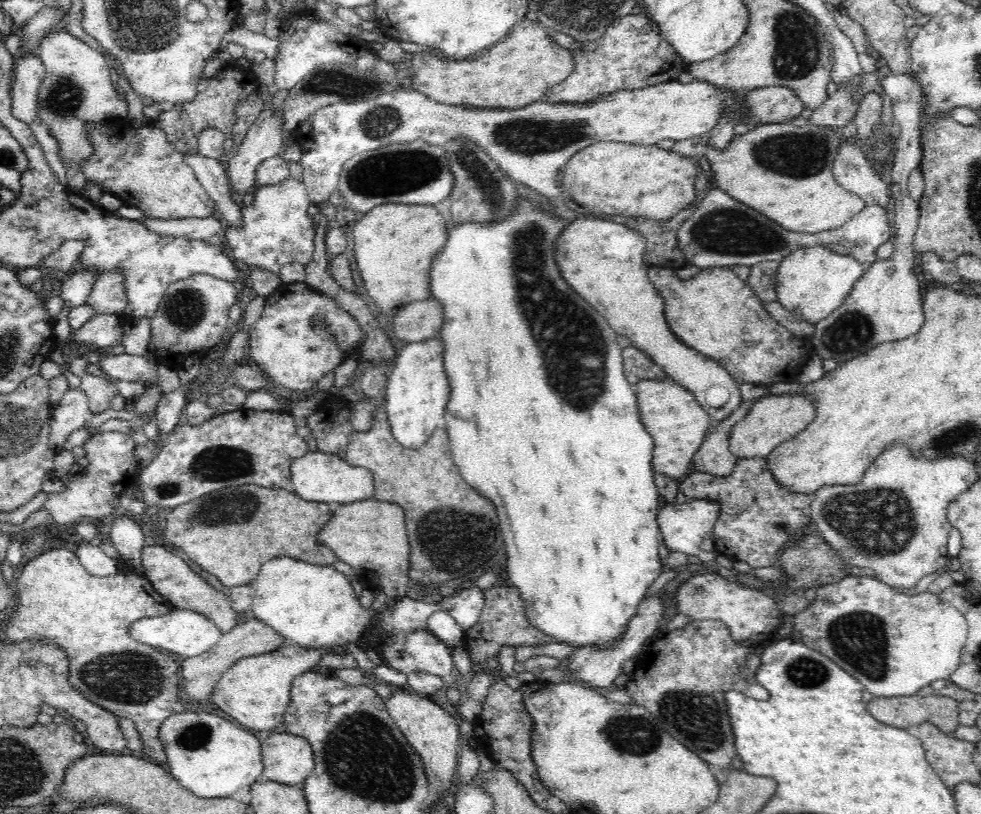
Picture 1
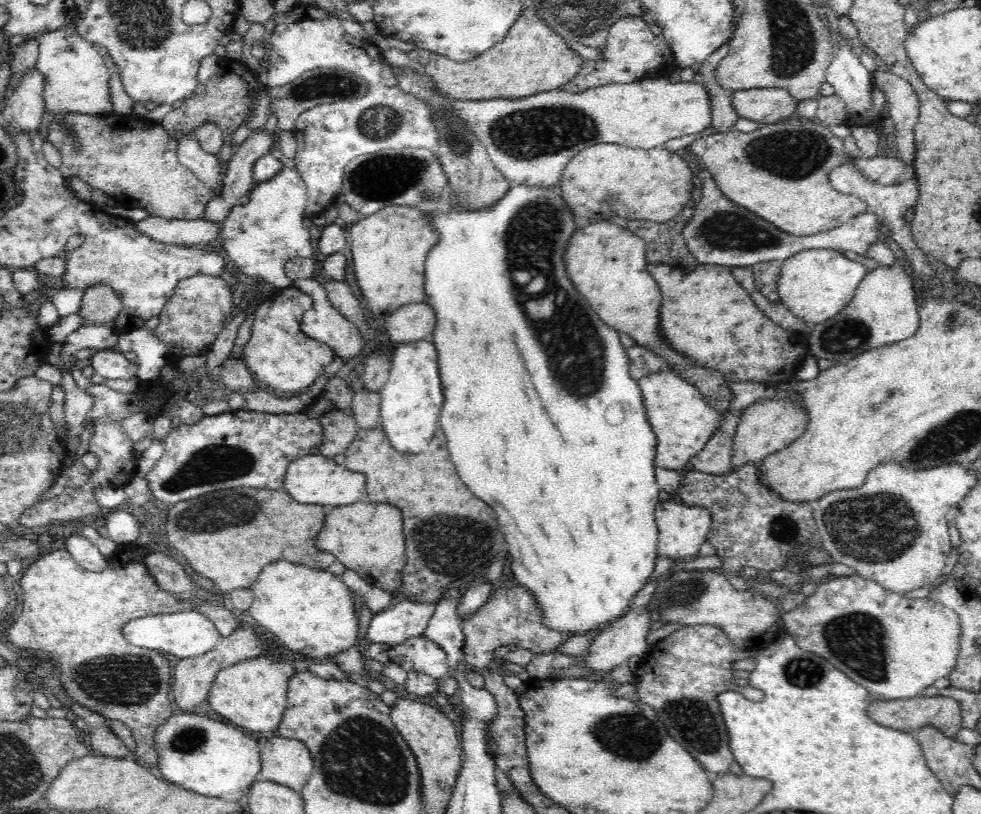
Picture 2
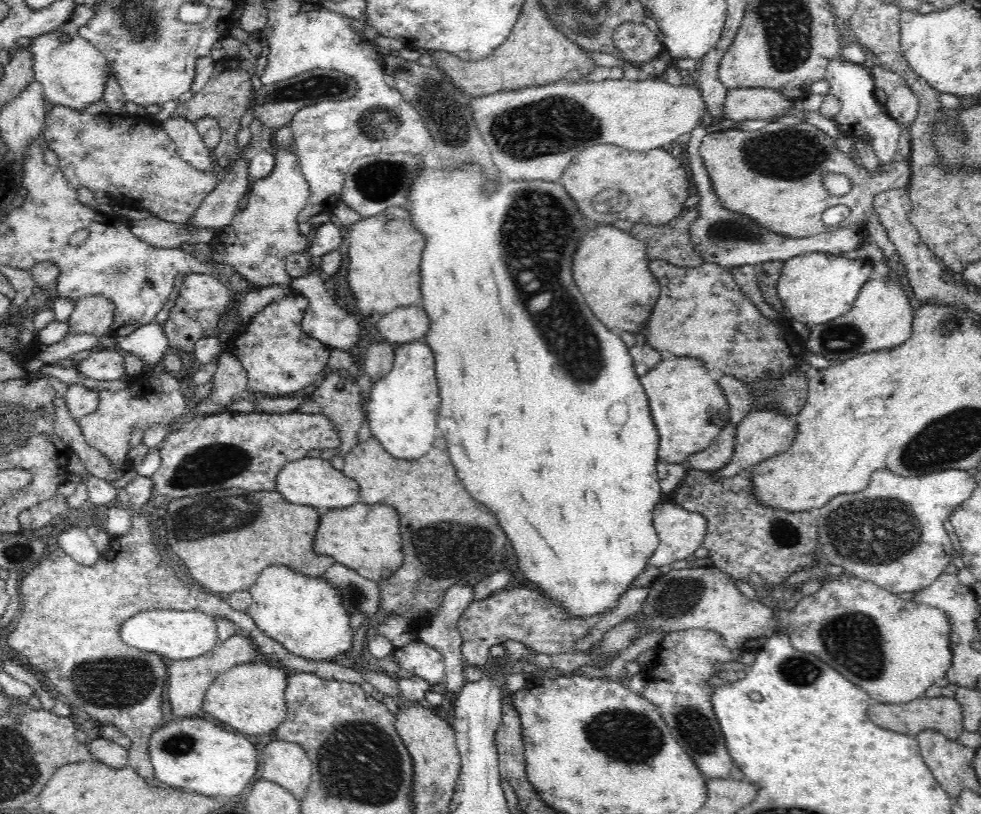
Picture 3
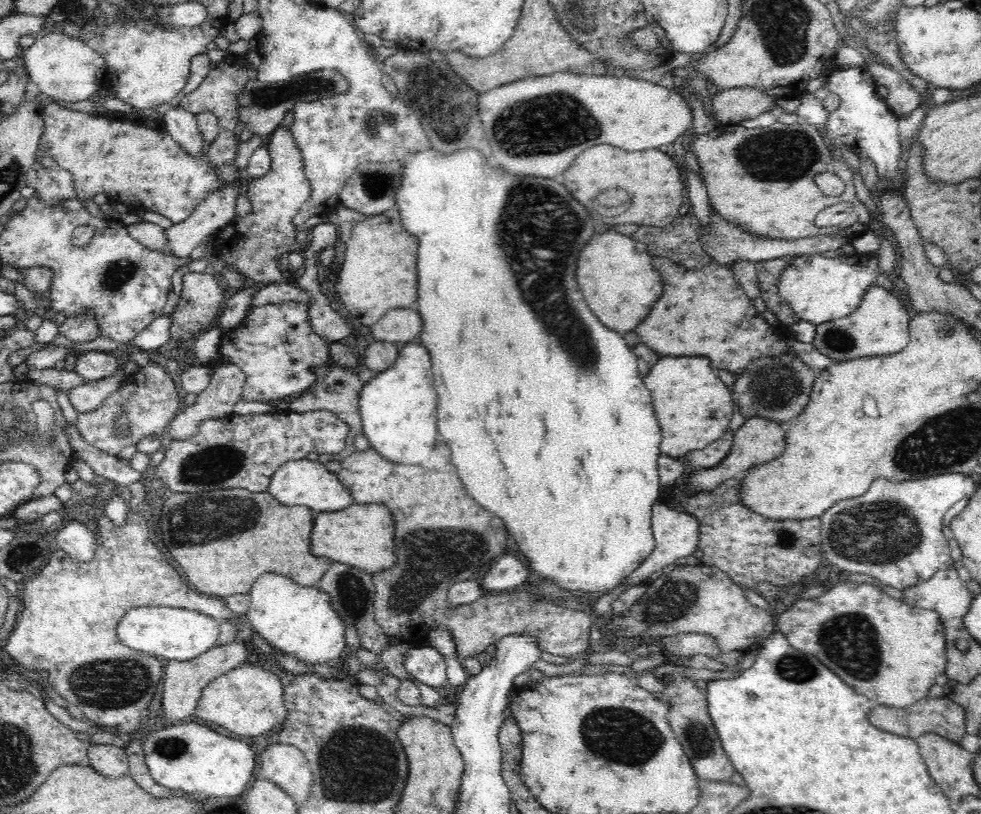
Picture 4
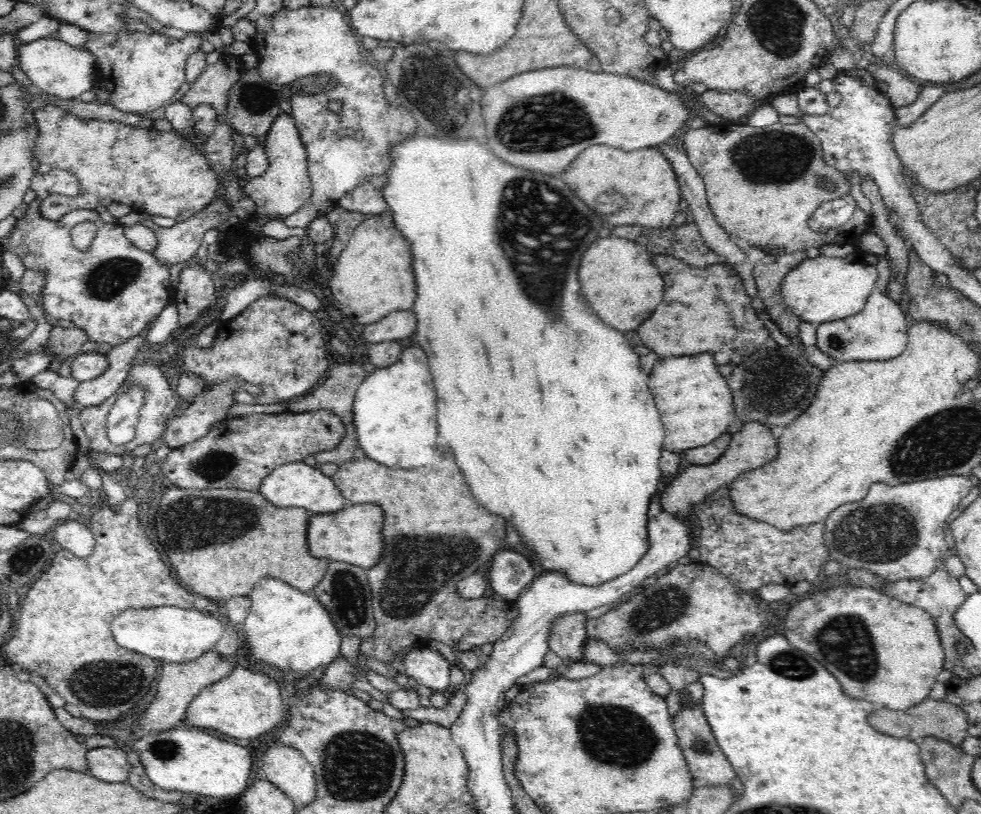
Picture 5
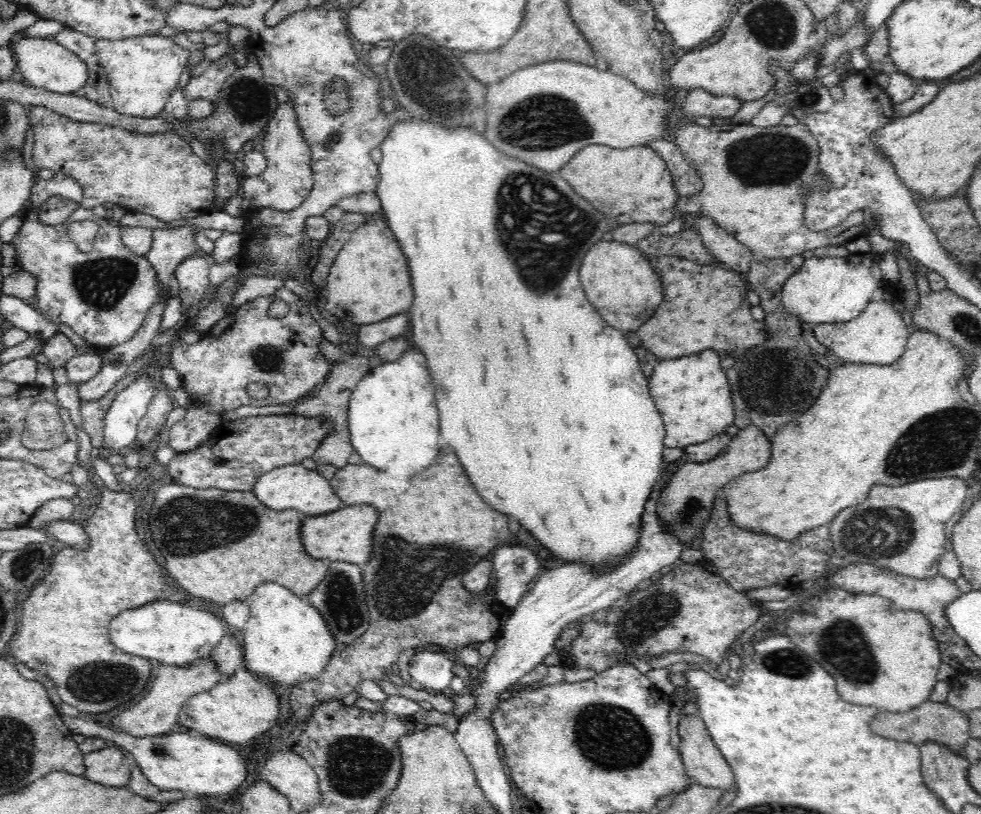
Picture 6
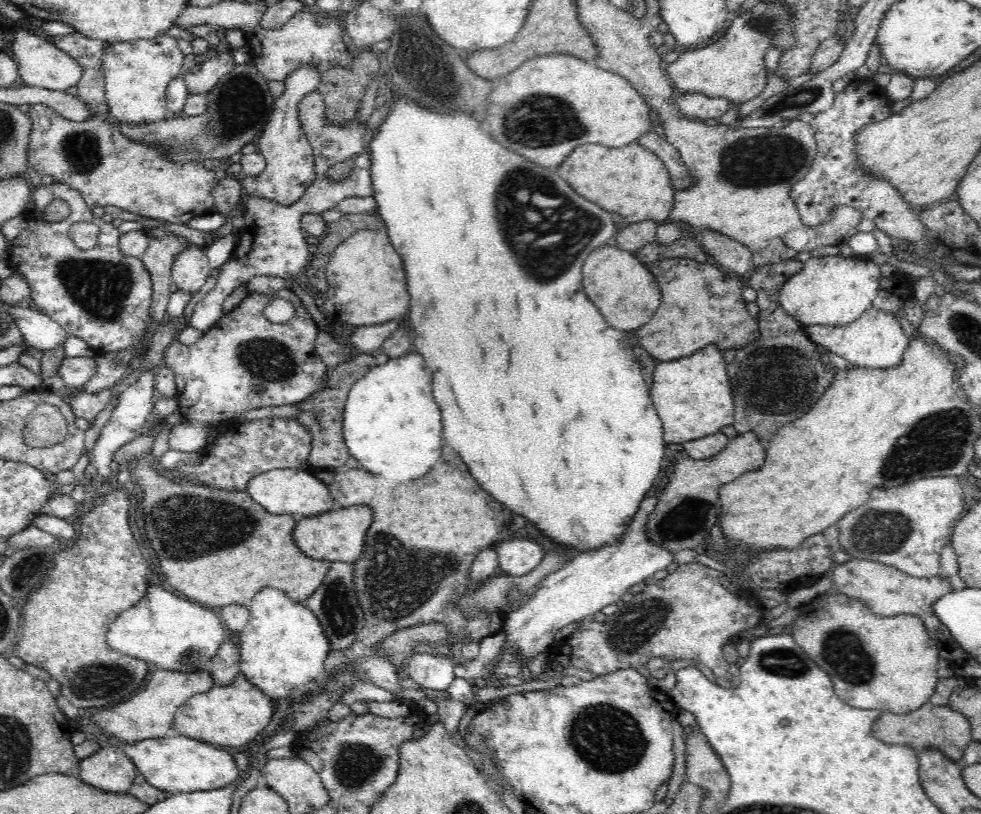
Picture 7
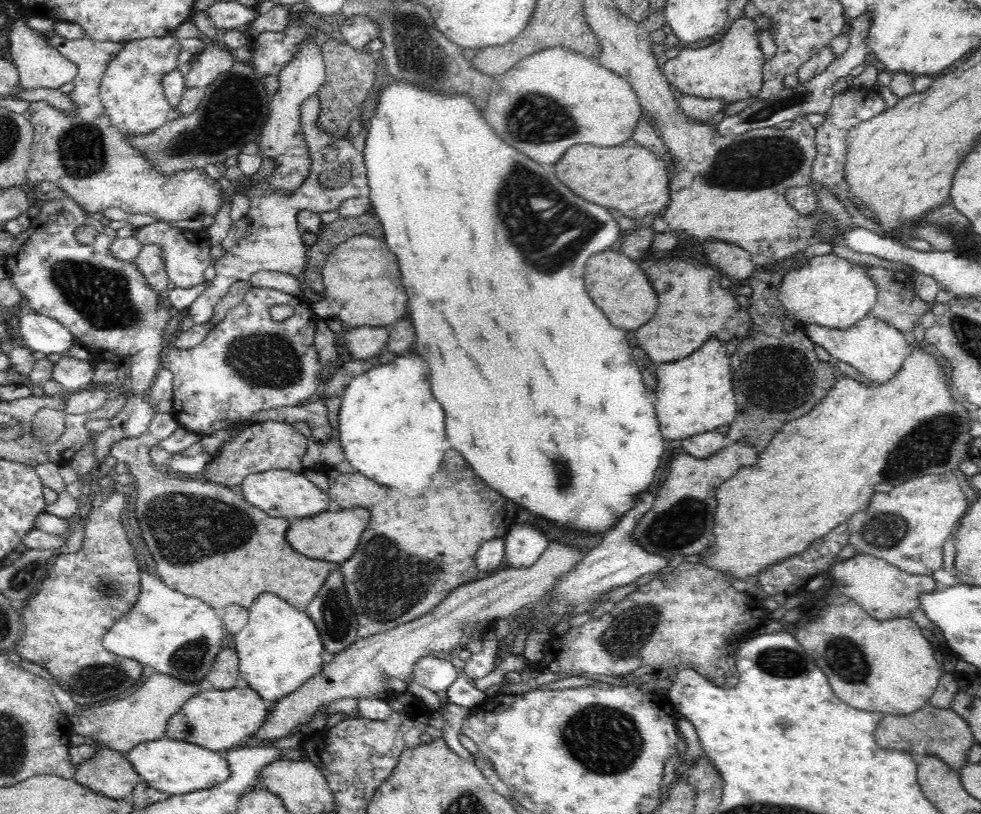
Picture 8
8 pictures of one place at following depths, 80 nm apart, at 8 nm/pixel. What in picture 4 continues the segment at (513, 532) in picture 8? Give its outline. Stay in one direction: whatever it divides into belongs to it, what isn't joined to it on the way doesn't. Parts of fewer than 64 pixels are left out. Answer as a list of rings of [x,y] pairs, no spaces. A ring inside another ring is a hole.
[[[505,552],[488,570],[481,586],[487,597],[492,593],[513,593],[514,589],[527,583],[530,573],[526,563],[518,560],[516,555]]]

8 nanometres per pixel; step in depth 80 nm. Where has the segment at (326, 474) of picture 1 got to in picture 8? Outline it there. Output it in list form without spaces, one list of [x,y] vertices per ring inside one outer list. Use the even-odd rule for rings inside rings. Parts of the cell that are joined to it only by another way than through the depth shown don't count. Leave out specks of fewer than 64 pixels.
[[[267,470],[249,474],[238,487],[244,500],[274,518],[311,517],[333,507],[329,494],[320,490],[302,473],[291,470]]]

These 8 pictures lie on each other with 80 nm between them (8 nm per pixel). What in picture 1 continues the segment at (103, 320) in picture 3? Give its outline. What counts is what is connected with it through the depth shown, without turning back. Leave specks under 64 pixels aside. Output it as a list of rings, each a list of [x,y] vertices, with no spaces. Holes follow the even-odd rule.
[[[110,270],[97,276],[86,299],[95,314],[123,313],[127,308],[127,290],[123,272]]]

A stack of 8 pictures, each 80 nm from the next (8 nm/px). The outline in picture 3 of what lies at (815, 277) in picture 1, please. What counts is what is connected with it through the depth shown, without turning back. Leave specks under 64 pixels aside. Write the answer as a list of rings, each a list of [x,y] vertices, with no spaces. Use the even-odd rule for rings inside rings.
[[[818,251],[784,261],[777,292],[792,318],[811,327],[846,314],[854,306],[862,286],[874,274],[874,266],[868,260],[844,258],[840,254]]]

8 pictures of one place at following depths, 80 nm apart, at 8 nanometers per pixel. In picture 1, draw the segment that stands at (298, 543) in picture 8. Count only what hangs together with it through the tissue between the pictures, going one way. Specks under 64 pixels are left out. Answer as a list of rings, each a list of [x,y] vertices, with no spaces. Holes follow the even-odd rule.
[[[374,498],[354,501],[334,506],[333,513],[328,522],[318,531],[318,542],[322,546],[331,548],[336,554],[337,560],[352,566],[357,577],[370,583],[384,592],[390,599],[398,600],[406,596],[410,590],[410,544],[406,536],[406,524],[404,524],[404,510],[393,502],[380,501]]]

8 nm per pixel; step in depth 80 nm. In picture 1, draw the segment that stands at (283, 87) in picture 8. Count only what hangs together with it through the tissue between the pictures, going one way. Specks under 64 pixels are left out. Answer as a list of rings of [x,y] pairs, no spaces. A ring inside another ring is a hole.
[[[288,177],[275,185],[259,185],[252,190],[252,193],[253,202],[249,206],[242,207],[242,228],[225,225],[222,232],[221,242],[229,255],[240,267],[264,268],[276,276],[279,276],[280,268],[288,262],[308,265],[313,260],[316,250],[317,225],[320,220],[313,220],[308,216],[308,207],[311,202],[304,183]]]

